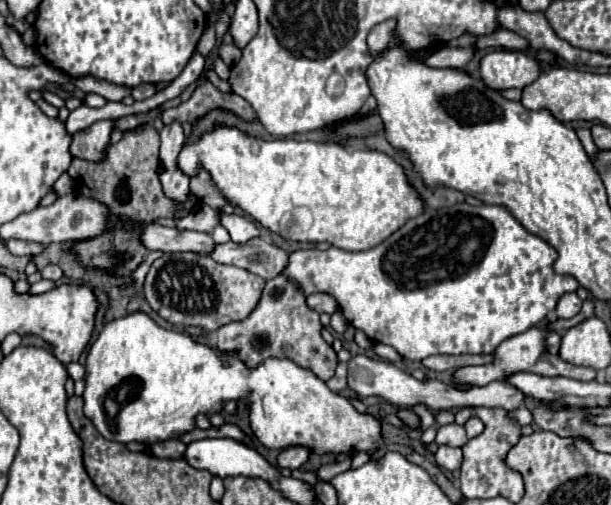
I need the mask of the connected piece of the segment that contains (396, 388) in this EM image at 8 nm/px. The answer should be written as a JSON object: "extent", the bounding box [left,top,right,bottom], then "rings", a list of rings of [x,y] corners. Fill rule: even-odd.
{"extent":[348,355,526,411],"rings":[[[356,355],[354,359],[348,361],[348,387],[354,389],[358,397],[368,397],[376,395],[382,397],[398,407],[412,407],[416,403],[424,403],[430,409],[442,411],[442,409],[460,409],[460,407],[502,407],[506,411],[514,411],[524,405],[526,395],[512,387],[510,383],[504,381],[492,381],[484,387],[470,385],[470,387],[458,387],[458,385],[448,385],[438,379],[428,379],[428,383],[422,383],[414,379],[412,375],[404,373],[402,369],[394,367],[394,363],[388,361],[376,361],[366,355]]]}

